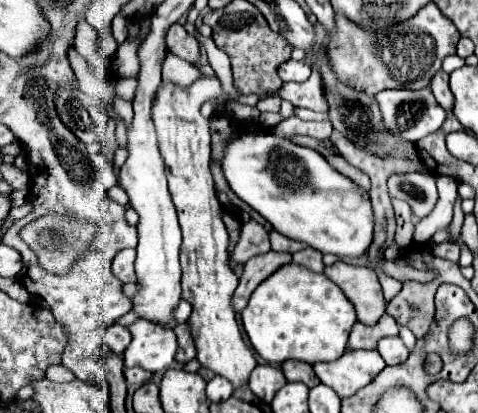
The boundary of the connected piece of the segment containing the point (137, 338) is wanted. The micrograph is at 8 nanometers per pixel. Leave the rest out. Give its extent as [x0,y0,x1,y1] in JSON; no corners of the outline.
[123,319,177,373]

